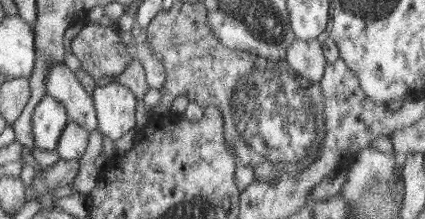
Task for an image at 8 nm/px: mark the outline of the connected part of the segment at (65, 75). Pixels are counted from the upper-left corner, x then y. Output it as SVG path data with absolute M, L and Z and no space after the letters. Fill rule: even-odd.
M55 63L51 67L45 86L46 95L63 105L70 120L83 126L88 133L98 127L93 97L64 63Z

